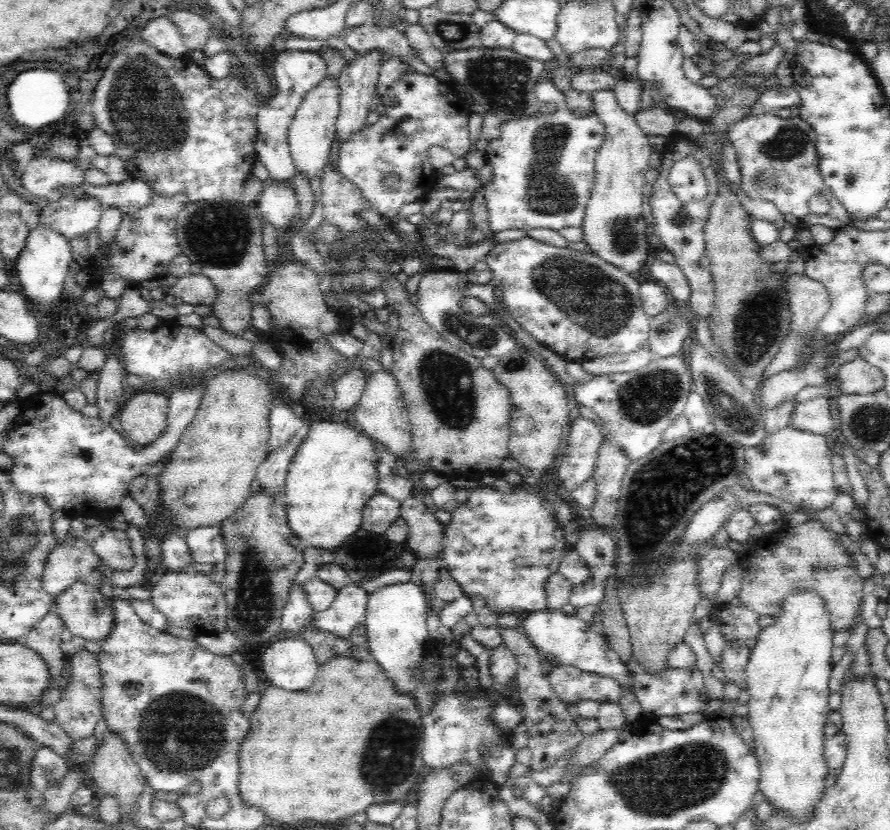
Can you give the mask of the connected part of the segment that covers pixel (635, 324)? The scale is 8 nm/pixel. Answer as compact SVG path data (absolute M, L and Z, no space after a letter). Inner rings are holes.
M529 237L498 243L485 259L494 286L502 287L502 300L510 316L541 345L566 362L589 361L608 356L630 356L648 345L649 316L639 299L640 282L624 270L572 248L555 248Z

